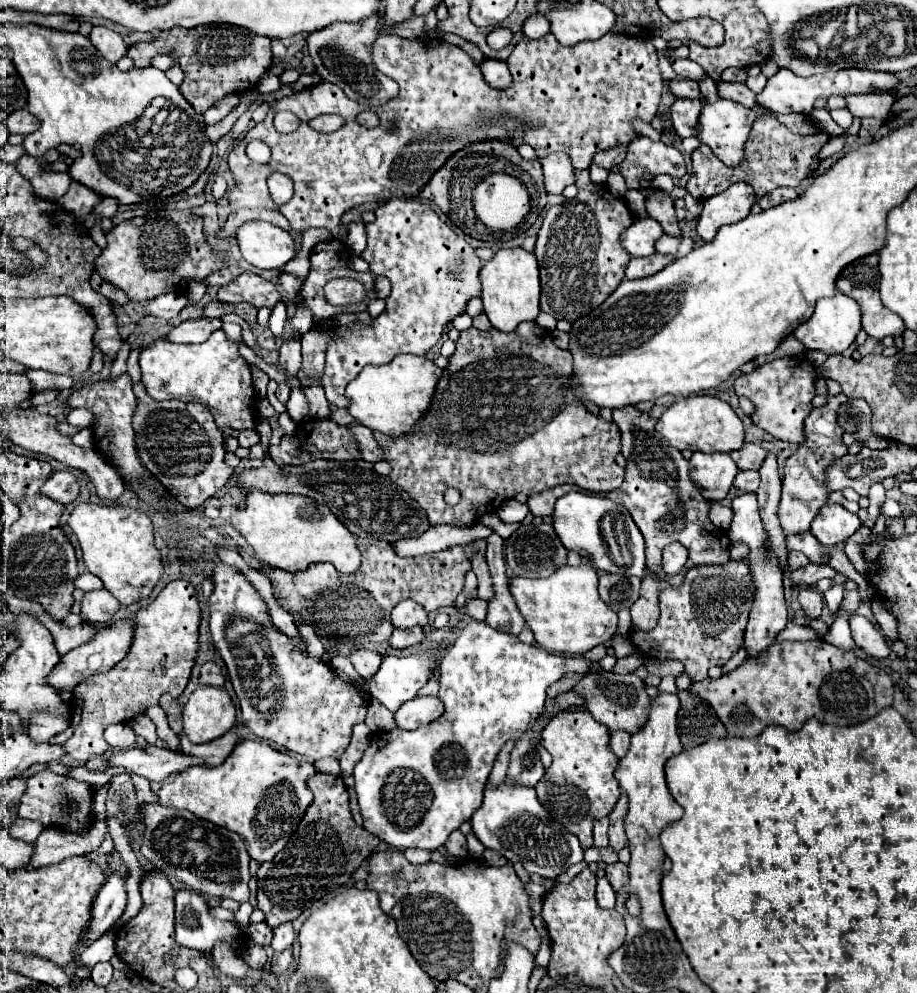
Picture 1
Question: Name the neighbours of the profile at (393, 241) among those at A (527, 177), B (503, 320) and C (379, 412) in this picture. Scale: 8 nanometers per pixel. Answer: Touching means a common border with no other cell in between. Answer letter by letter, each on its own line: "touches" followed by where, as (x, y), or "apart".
A: touches (452, 226)
B: touches (479, 280)
C: touches (375, 364)

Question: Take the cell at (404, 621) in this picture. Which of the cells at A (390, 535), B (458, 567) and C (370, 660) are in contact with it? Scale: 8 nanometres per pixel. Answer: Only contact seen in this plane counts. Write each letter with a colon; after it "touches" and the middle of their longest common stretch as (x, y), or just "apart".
A: apart
B: touches (404, 599)
C: apart

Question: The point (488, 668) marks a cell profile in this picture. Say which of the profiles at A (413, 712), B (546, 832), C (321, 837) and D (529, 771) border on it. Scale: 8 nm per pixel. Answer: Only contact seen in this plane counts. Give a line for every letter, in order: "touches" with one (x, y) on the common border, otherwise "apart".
A: touches (427, 722)
B: touches (481, 803)
C: touches (371, 832)
D: touches (527, 730)

